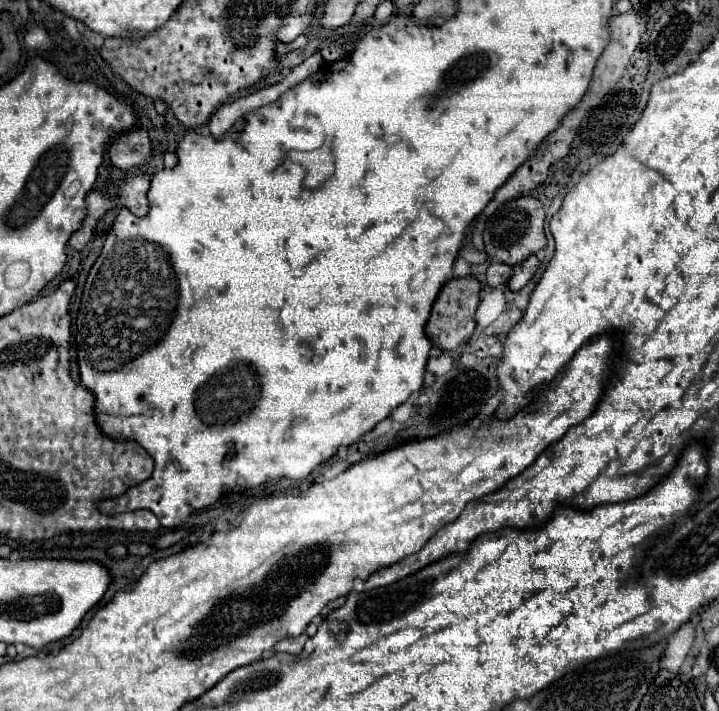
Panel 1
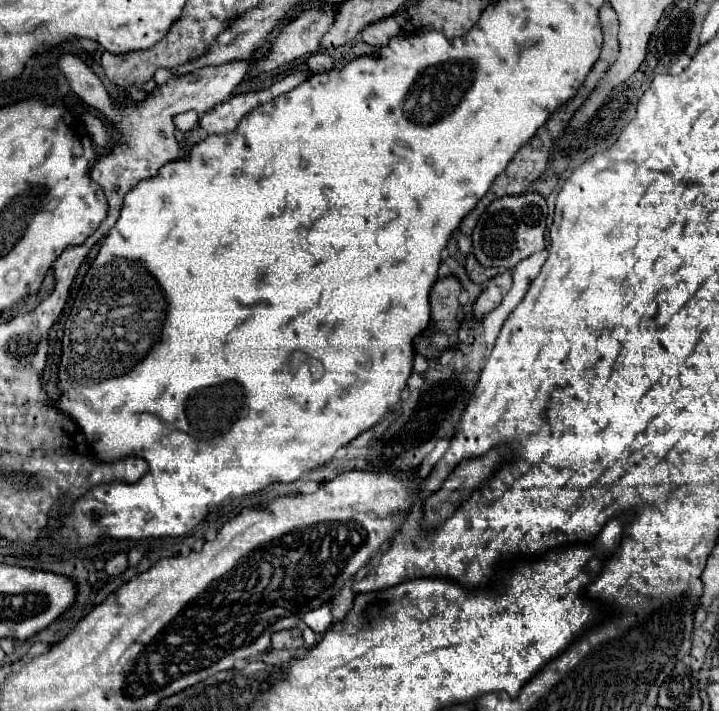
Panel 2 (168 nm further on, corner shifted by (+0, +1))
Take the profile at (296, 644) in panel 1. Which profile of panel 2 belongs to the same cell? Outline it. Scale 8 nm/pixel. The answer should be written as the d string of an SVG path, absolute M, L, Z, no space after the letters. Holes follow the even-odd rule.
M291 628L291 630L285 630L285 632L279 632L277 636L273 636L271 640L271 648L289 648L289 650L299 650L303 648L305 642L303 642L303 636L301 636L301 628Z

